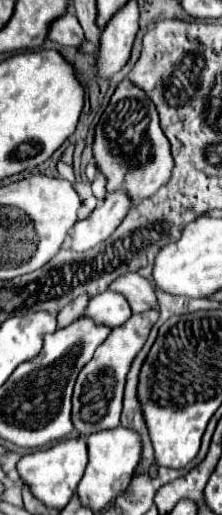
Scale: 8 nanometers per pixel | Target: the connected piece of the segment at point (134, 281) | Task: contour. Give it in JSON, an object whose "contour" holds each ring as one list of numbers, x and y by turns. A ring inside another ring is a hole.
{"contour":[[122,274,122,278,116,278,110,284,108,290,114,290,114,292,122,294,128,300,128,304,130,304,134,314,146,312,146,310,158,306,154,288,140,274]]}

